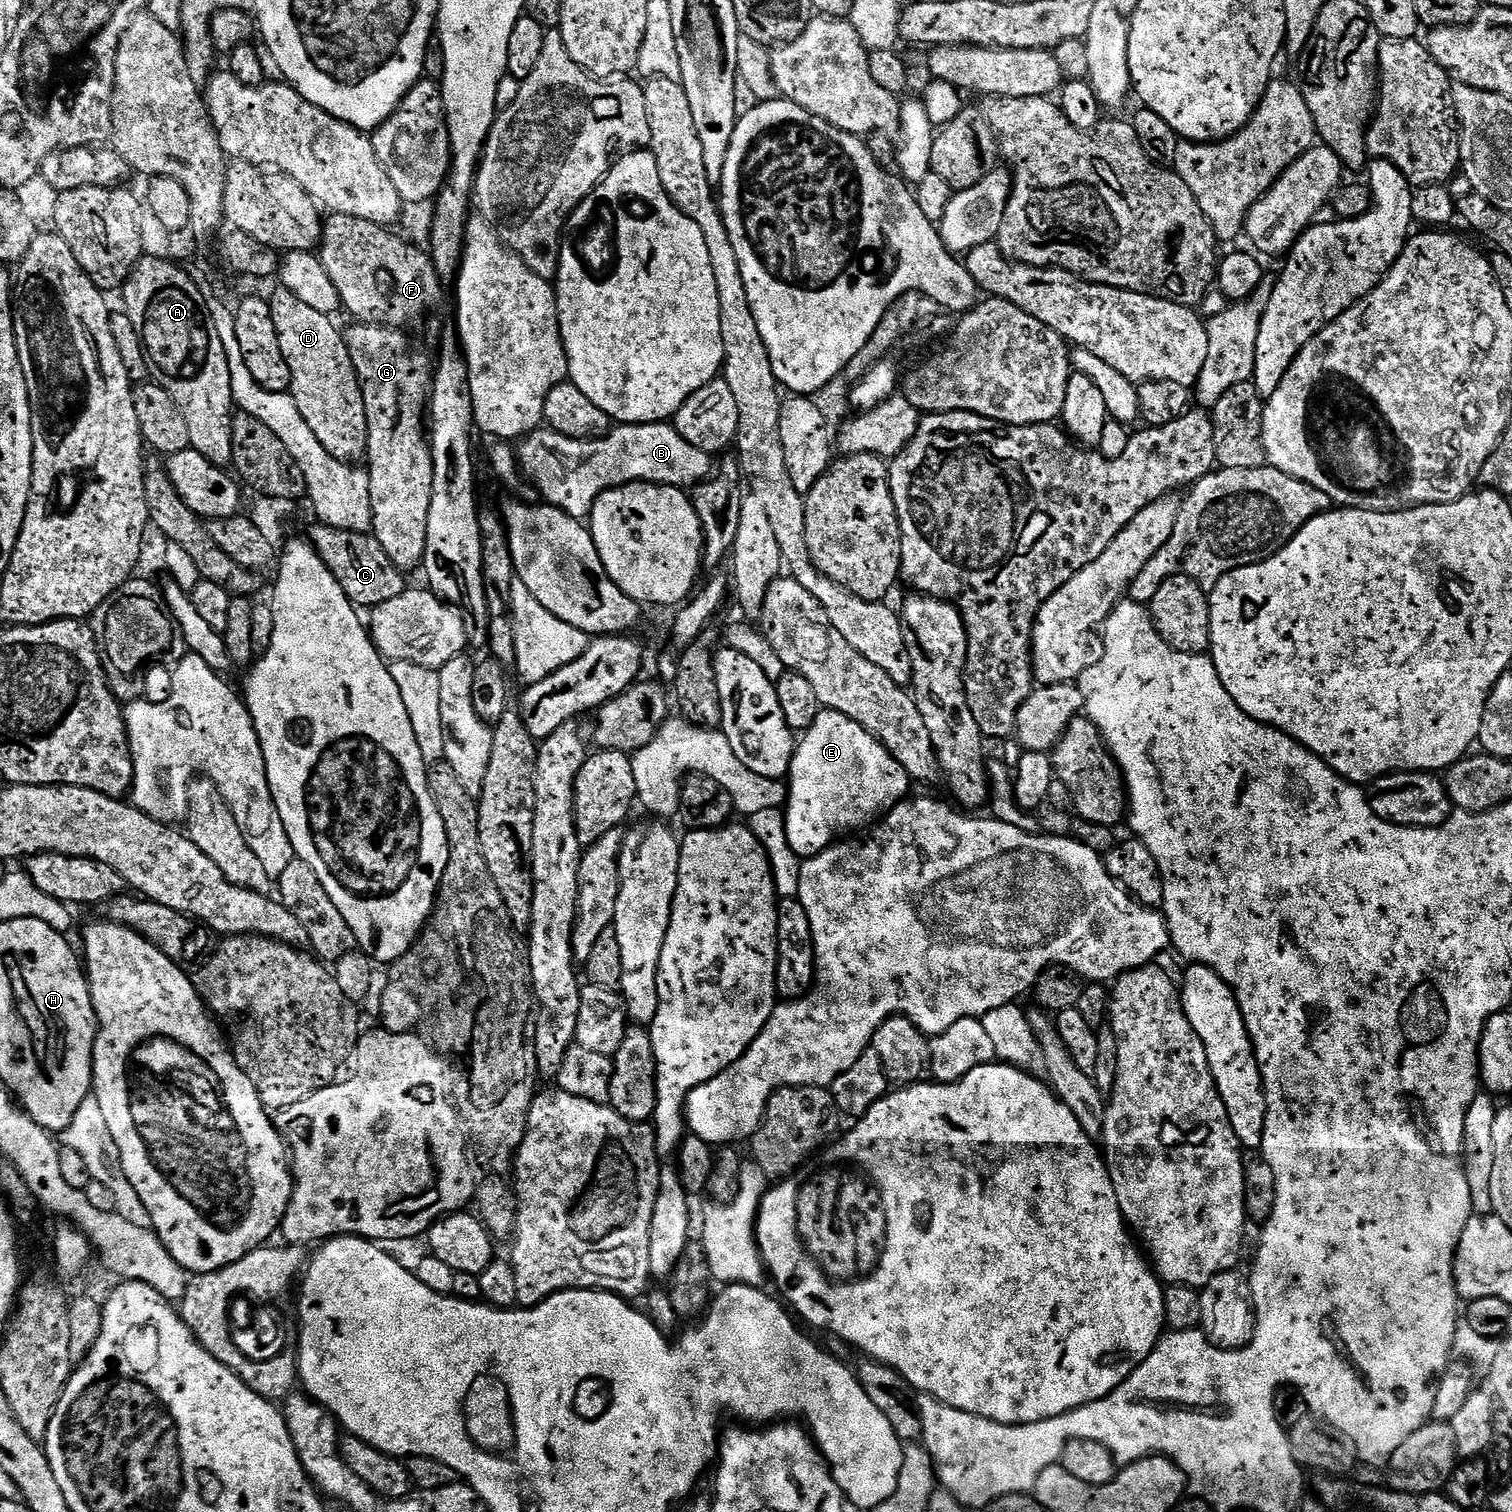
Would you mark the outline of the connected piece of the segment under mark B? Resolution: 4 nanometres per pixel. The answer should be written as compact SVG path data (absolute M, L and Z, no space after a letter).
M671 423L621 424L602 436L579 440L551 430L528 433L518 444L518 468L528 475L528 480L540 491L539 499L560 508L570 518L584 522L591 517L594 502L606 490L621 488L624 484L668 484L671 488L691 489L708 479L714 472L714 460L709 453L690 446Z

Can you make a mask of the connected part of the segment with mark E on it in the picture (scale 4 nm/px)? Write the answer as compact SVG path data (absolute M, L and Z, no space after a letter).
M822 710L811 726L803 729L801 736L804 737L799 737L792 764L788 767L788 799L783 809L786 841L797 856L816 856L841 838L867 829L877 817L891 812L909 795L910 779L906 770L895 761L884 744L879 744L862 726L858 726L858 722L854 722L846 714Z

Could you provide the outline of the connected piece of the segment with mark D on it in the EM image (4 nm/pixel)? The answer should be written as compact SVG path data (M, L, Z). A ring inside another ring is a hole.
M282 286L277 287L277 292L270 296L272 305L272 319L270 327L276 331L274 342L282 350L282 358L286 358L286 366L290 366L292 386L290 395L298 406L298 414L306 418L306 426L314 430L314 438L326 446L326 450L334 458L344 464L355 465L363 461L368 455L368 423L366 422L366 406L364 395L360 389L360 379L352 365L348 353L348 342L343 331L336 329L336 320L326 314L318 314L306 302L301 302L295 294L290 294Z

